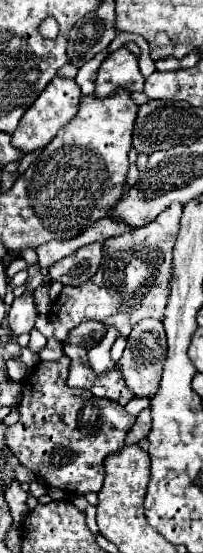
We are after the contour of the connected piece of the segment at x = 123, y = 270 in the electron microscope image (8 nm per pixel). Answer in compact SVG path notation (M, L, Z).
M171 203L165 211L157 215L157 219L153 219L145 227L111 237L103 243L103 263L99 265L99 271L93 275L93 279L77 287L63 287L61 295L51 307L49 321L55 327L57 341L67 339L67 333L83 319L101 321L107 327L117 325L123 337L127 337L133 325L141 319L163 319L169 297L171 253L179 233L181 209L183 205Z

